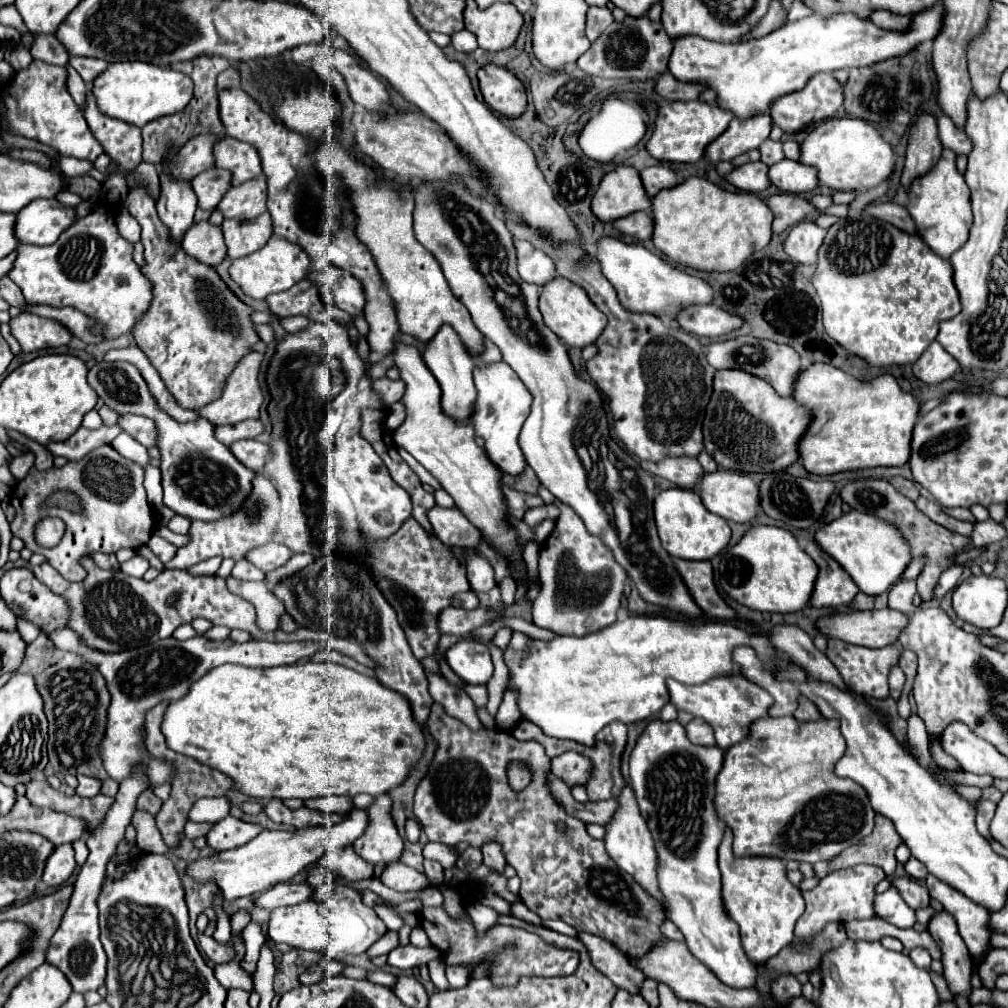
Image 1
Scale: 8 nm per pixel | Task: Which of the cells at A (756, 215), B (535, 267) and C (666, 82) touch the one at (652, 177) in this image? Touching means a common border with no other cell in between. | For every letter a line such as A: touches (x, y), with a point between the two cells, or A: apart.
A: touches (667, 188)
B: apart
C: apart

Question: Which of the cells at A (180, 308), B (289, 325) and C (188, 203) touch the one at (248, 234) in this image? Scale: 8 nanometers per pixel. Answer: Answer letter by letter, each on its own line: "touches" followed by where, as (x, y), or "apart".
A: apart
B: apart
C: apart

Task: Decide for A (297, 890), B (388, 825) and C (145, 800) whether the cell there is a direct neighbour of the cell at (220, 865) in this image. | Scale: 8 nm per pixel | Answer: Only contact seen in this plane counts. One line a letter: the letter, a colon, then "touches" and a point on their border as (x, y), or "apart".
A: touches (274, 885)
B: touches (365, 828)
C: apart

